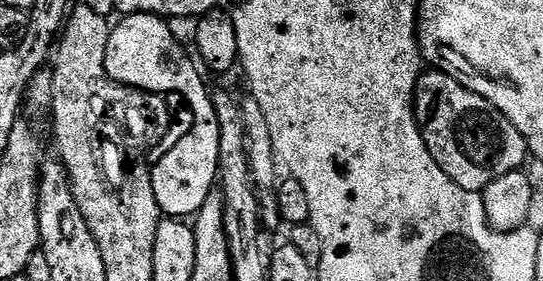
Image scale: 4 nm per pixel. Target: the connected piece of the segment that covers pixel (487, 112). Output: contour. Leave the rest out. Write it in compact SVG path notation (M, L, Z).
M436 71L422 72L417 81L417 91L413 99L413 111L417 115L417 125L423 135L423 143L427 143L427 151L431 151L431 159L443 167L446 175L459 187L472 193L481 193L499 175L516 173L527 161L527 150L523 135L511 127L511 123L487 99L475 95L475 91L467 91L451 75Z

